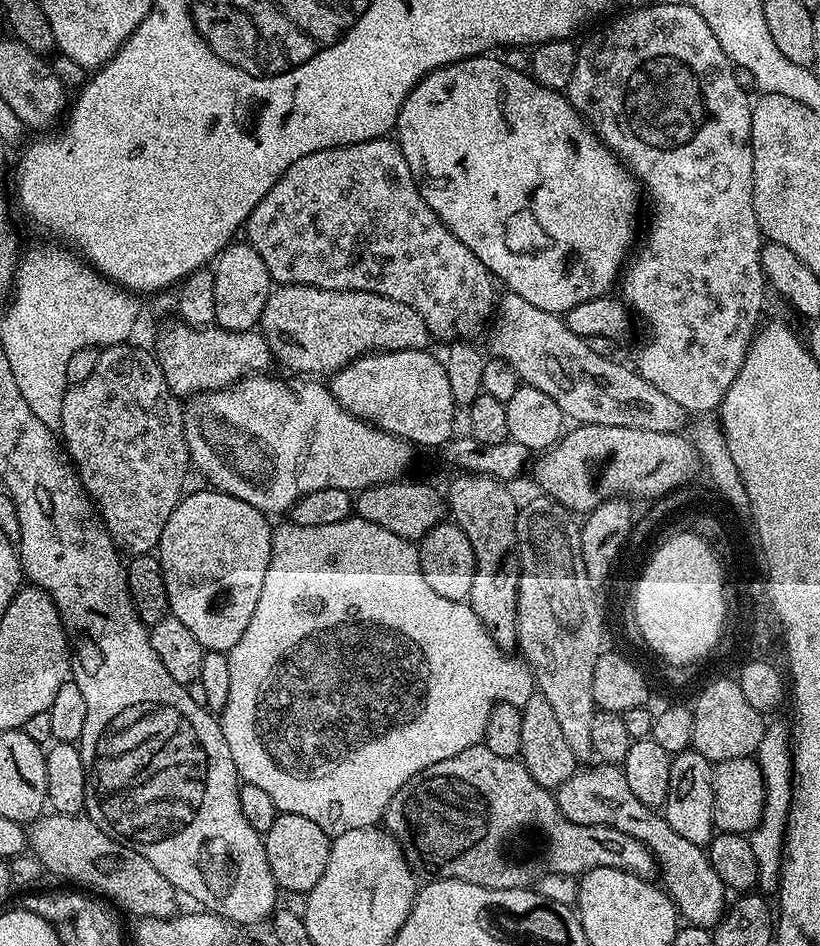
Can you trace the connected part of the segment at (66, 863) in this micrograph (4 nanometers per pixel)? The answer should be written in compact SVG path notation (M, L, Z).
M55 814L41 815L40 819L31 821L27 829L28 843L37 860L44 865L49 873L69 880L69 885L83 890L88 894L95 894L100 898L107 898L121 913L129 912L132 918L171 918L177 915L176 896L178 889L164 877L145 856L138 854L125 844L120 844L110 834L102 831L97 824L89 820L87 815L57 816Z

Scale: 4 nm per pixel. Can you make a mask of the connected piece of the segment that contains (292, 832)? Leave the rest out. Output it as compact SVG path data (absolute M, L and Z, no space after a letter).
M282 812L277 815L274 826L263 833L266 858L270 862L270 870L274 874L277 885L288 892L307 894L322 878L328 861L330 838L318 826L318 822L310 822L310 818L302 818L302 814Z

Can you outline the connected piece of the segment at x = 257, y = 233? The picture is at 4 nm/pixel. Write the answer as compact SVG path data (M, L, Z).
M381 138L378 140L367 140L357 144L345 144L342 148L323 148L314 154L306 154L298 158L284 173L270 186L270 190L254 206L254 210L248 215L246 225L247 243L254 250L258 250L258 258L266 262L266 270L271 274L277 285L281 284L305 284L315 288L345 288L346 290L358 290L359 292L373 292L379 296L390 298L394 302L406 302L428 324L428 331L433 337L436 336L445 342L455 341L457 338L472 338L480 327L489 323L494 312L494 296L492 298L492 284L494 277L486 266L462 241L450 231L434 214L434 210L422 198L418 181L412 177L410 166L402 154L399 143L392 138Z

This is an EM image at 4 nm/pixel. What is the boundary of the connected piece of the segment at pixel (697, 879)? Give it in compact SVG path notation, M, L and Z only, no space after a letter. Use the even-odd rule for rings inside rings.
M597 763L597 768L588 768L577 771L576 775L571 776L566 782L562 782L560 788L555 789L556 804L560 808L560 812L570 822L578 822L582 826L607 826L614 830L622 830L622 834L630 834L630 838L638 838L638 842L642 842L652 851L656 858L659 875L664 875L662 879L663 887L669 896L672 897L673 904L676 905L679 915L684 916L689 925L715 929L720 919L724 917L726 911L726 889L722 878L718 878L714 866L708 861L708 853L701 845L690 842L686 838L682 838L682 834L676 833L670 822L666 822L666 818L657 809L646 806L646 802L641 802L637 796L630 791L630 786L626 782L626 774L623 767L618 764Z

